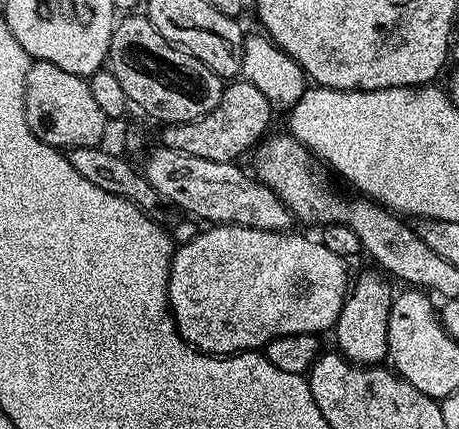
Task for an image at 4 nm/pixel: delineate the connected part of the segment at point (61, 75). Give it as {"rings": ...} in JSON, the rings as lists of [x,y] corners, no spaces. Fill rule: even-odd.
{"rings":[[[38,61],[32,62],[29,73],[23,76],[23,115],[42,143],[60,149],[99,146],[107,121],[84,76]]]}

